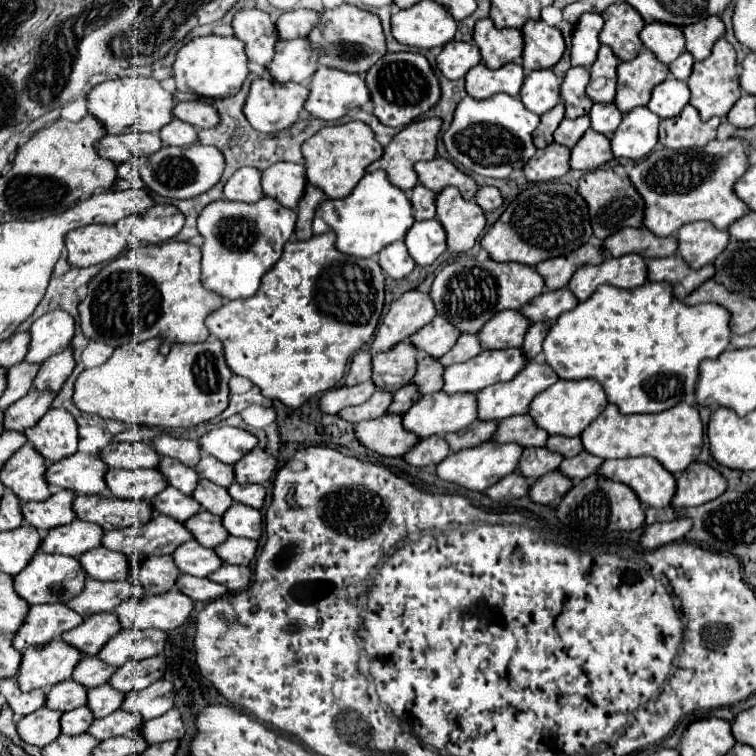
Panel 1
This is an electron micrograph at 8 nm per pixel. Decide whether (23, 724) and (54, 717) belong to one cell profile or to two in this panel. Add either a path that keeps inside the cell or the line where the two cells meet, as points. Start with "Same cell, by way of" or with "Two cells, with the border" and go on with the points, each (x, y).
Same cell, by way of (39, 722)

